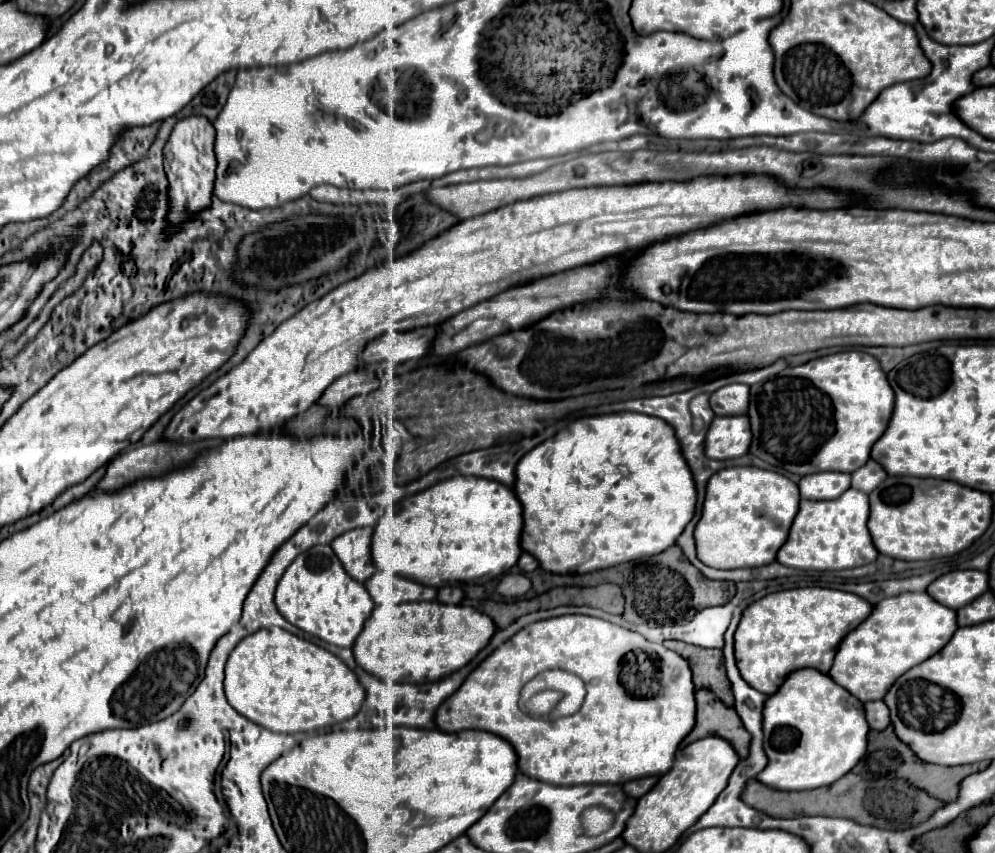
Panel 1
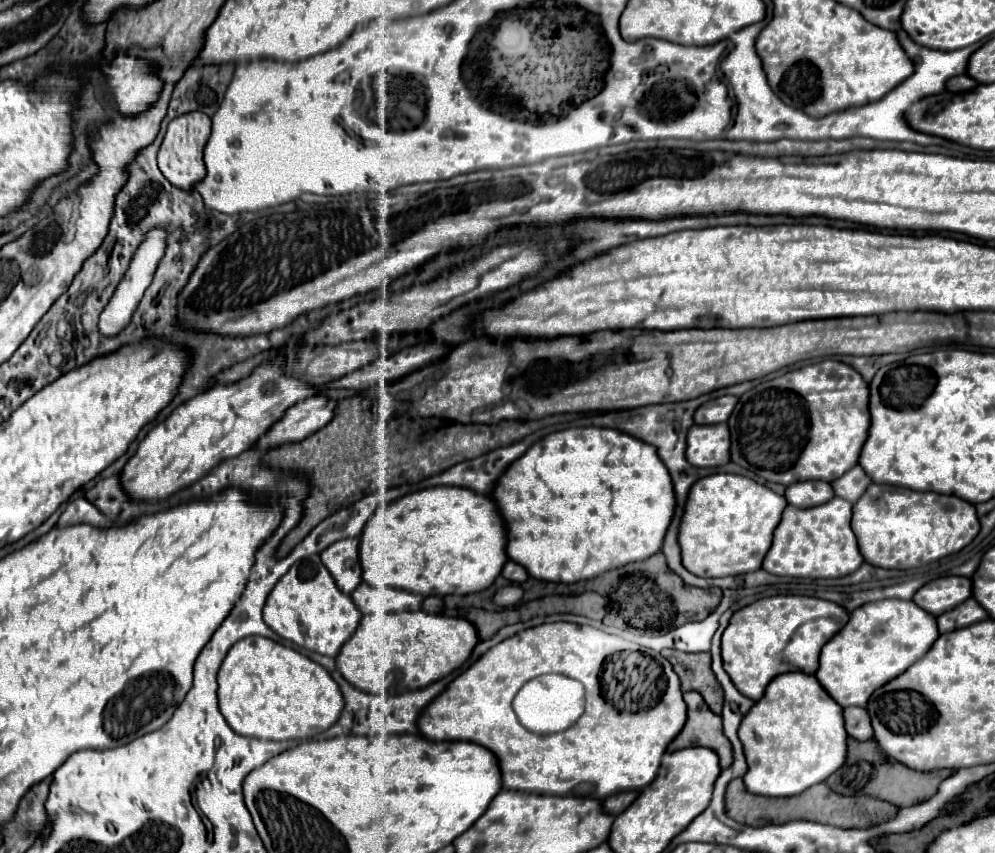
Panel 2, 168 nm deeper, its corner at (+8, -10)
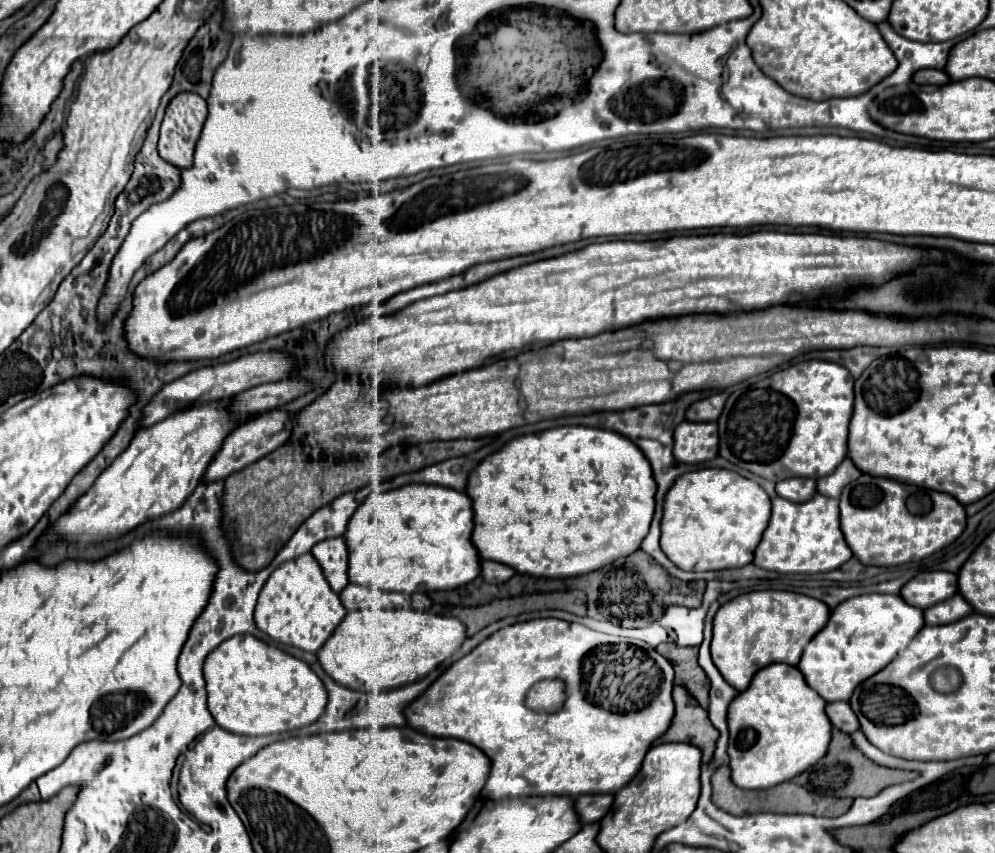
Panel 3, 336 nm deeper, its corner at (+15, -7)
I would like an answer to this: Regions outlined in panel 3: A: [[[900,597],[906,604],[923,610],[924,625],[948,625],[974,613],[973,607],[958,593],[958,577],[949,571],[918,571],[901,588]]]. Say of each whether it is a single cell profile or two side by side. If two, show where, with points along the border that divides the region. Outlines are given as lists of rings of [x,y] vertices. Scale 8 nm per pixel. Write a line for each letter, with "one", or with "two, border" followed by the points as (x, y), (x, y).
A: two, border (957, 593), (955, 592), (949, 598), (945, 598), (923, 610)

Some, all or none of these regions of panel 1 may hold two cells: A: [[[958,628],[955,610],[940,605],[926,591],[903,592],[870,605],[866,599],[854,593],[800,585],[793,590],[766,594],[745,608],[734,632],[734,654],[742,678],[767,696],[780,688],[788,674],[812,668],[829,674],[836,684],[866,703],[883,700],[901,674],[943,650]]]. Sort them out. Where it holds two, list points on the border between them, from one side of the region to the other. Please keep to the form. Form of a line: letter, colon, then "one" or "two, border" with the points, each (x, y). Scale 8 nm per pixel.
A: two, border (873, 605), (871, 612), (837, 646), (831, 668), (828, 671), (829, 673)

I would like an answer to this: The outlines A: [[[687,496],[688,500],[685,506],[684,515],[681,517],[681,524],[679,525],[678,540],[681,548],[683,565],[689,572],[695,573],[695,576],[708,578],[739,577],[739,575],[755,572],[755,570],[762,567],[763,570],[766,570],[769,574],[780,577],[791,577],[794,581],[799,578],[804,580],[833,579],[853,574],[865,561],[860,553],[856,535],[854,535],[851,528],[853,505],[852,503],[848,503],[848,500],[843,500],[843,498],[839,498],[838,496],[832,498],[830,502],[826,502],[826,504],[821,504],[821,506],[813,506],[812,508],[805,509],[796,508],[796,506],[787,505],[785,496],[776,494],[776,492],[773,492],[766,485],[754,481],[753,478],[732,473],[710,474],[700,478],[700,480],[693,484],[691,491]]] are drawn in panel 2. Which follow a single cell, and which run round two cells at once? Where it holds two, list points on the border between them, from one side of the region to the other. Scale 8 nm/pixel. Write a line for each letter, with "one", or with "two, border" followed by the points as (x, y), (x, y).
A: two, border (786, 504), (772, 532), (772, 541), (763, 557), (761, 566)

